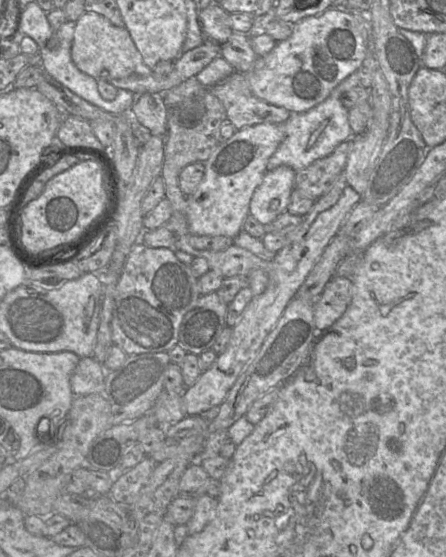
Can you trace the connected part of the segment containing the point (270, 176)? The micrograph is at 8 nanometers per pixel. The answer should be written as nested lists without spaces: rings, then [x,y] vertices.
[[[287,165],[267,171],[250,201],[250,214],[267,225],[286,211],[295,188],[296,171]]]

